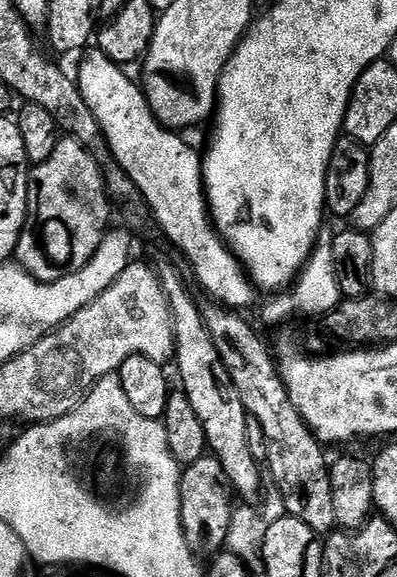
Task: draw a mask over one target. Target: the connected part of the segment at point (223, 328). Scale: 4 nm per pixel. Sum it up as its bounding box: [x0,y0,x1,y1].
[202,302,338,536]

